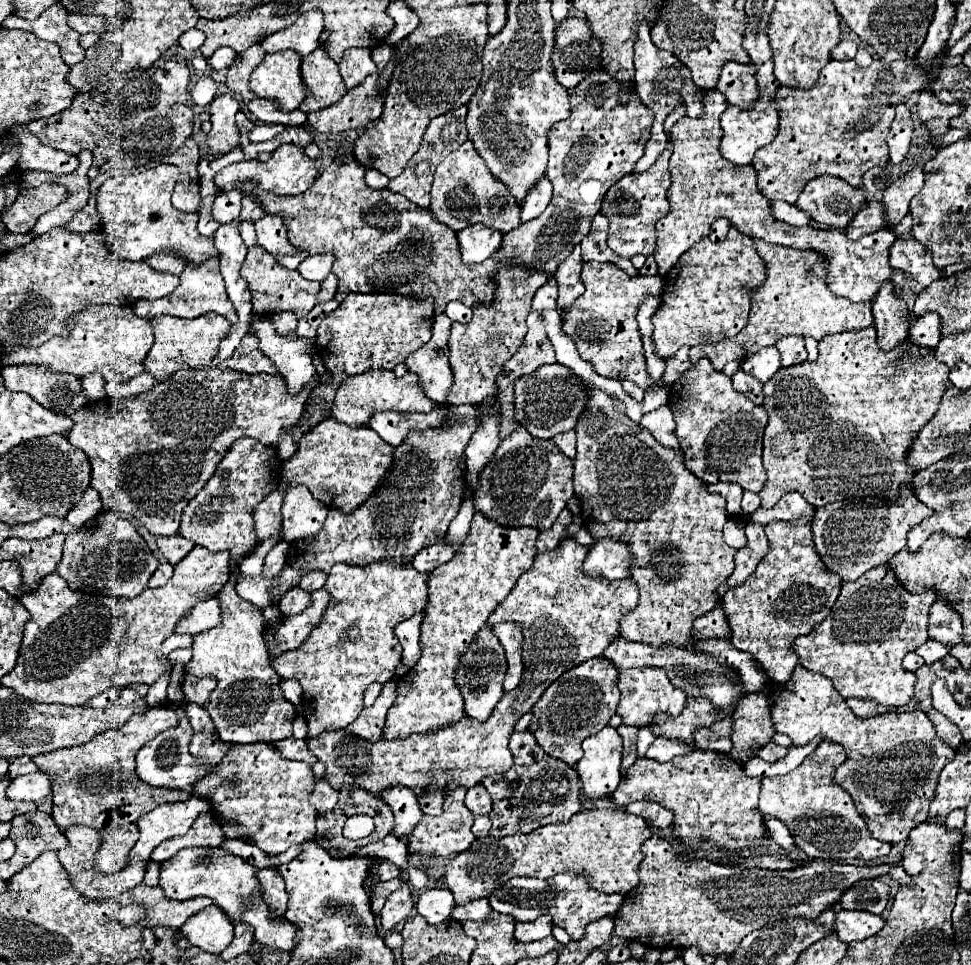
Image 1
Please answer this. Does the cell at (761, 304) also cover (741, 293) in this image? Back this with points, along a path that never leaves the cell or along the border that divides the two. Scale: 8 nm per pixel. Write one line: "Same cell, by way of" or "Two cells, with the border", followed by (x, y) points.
Two cells, with the border (736, 336), (747, 325), (752, 297), (755, 295), (755, 292), (758, 292), (763, 287), (767, 279), (767, 267), (764, 261)

